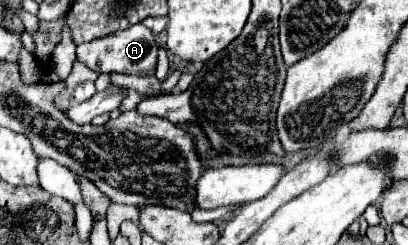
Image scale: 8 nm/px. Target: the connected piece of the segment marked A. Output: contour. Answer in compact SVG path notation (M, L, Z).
M135 24L131 28L119 30L115 34L83 42L77 46L77 58L83 60L91 70L97 74L109 74L109 72L123 72L123 74L155 74L155 64L157 64L157 42L155 36L149 28L143 24Z

